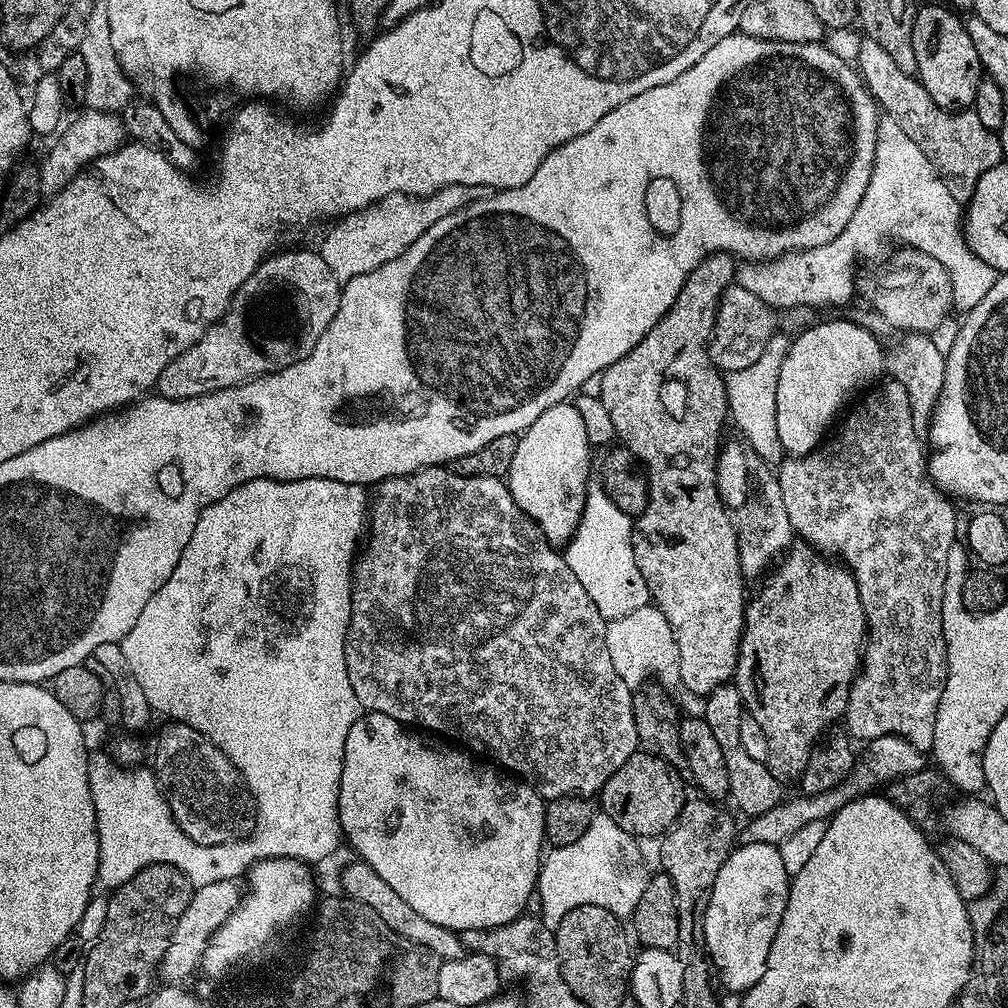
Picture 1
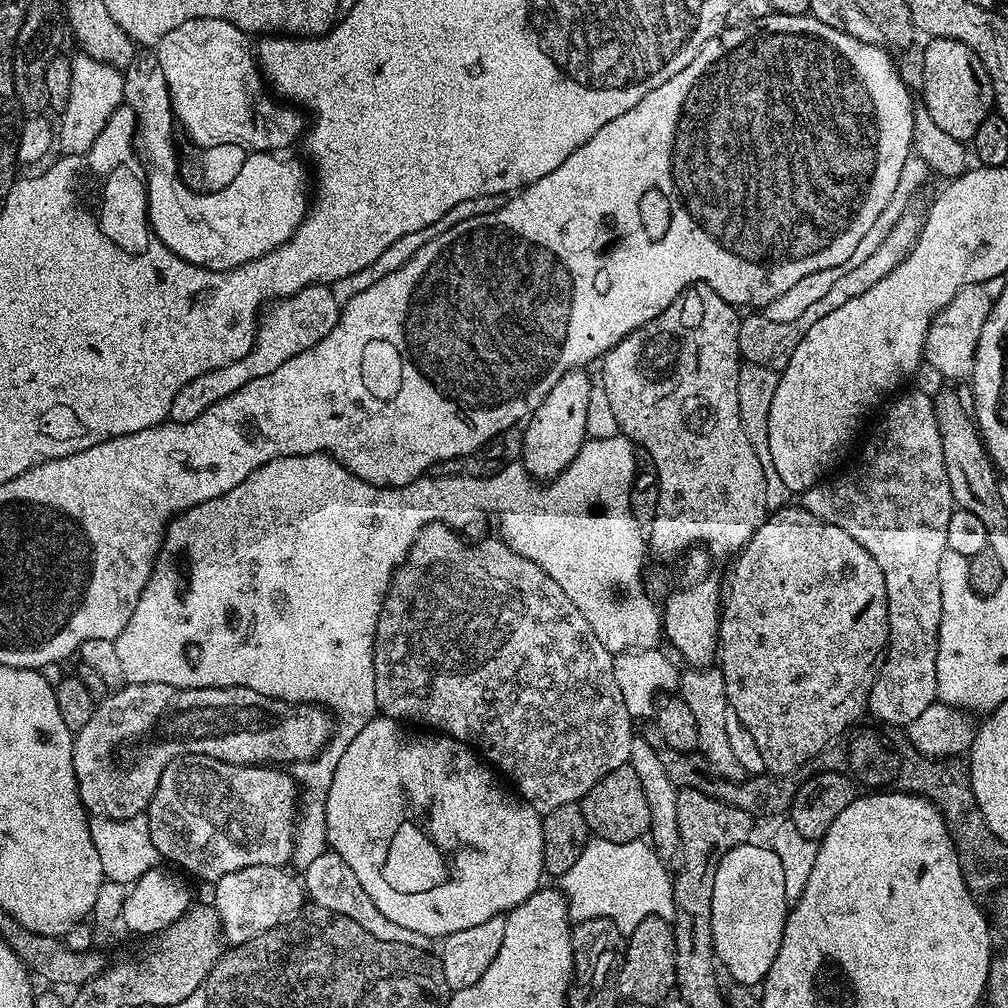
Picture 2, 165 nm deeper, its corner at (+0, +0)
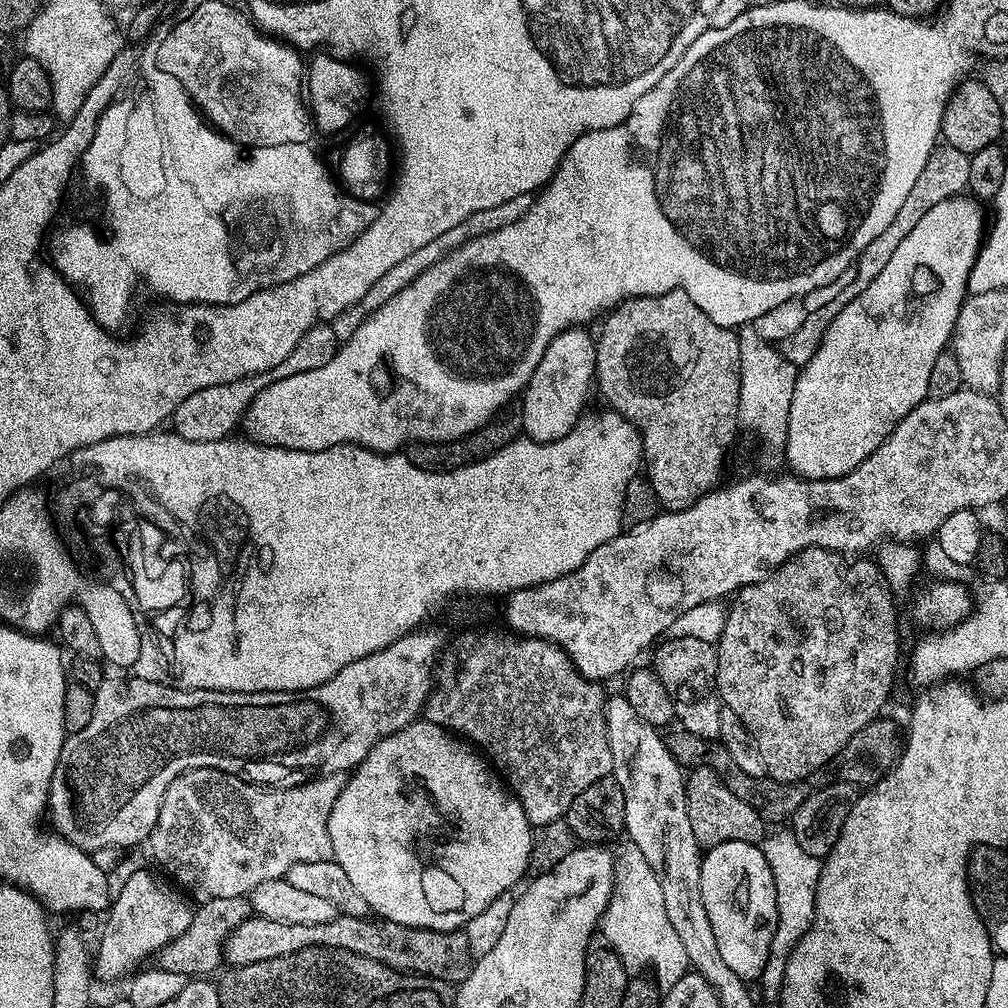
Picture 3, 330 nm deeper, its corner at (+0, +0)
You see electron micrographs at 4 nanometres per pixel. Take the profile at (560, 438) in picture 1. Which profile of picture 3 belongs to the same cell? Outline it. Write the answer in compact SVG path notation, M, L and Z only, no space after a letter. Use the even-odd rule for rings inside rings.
M580 326L559 332L522 393L524 404L520 408L520 423L523 435L539 444L549 444L570 434L585 415L584 403L588 400L588 387L593 387L595 374L596 340L593 333L591 336Z

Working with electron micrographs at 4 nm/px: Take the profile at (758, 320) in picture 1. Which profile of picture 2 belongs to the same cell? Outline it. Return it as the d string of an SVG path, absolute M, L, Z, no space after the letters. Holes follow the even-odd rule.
M916 206L909 207L907 212L900 215L898 222L889 230L881 245L874 250L874 254L871 254L858 266L845 267L841 271L840 277L834 282L834 286L830 286L830 291L819 302L814 302L814 306L809 306L799 318L771 320L763 314L745 315L740 322L741 357L749 364L757 364L773 370L783 370L790 362L794 350L798 350L798 342L802 342L802 338L806 338L806 330L810 330L810 326L814 326L814 322L826 318L826 314L838 310L838 306L850 302L850 298L858 298L858 294L866 294L866 290L870 290L870 286L882 282L882 278L886 278L886 274L890 274L890 270L894 270L908 257L924 225L924 217L925 213L921 209L919 212Z

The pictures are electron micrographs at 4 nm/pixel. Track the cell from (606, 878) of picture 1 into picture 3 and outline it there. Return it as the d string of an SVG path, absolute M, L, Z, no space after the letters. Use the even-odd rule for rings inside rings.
M627 847L615 857L612 896L600 917L598 928L609 946L620 955L629 973L643 973L640 971L648 964L657 989L665 990L674 986L689 971L690 965L678 934L674 934L674 926L670 926L670 918L666 918L662 886L658 886L658 878L654 870L650 870L650 862L642 858L642 850Z

